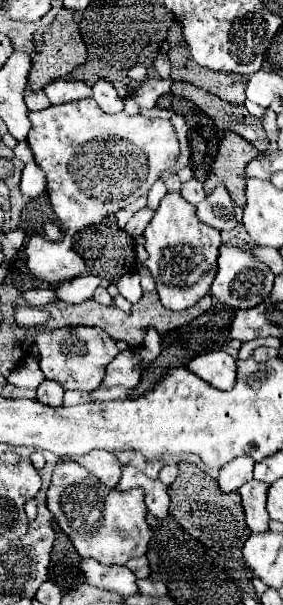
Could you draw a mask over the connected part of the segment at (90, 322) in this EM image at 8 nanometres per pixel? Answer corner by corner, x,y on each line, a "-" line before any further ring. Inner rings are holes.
152,291
152,293
144,293
142,299
138,303
132,305
130,314
125,313
115,306
104,306
96,303
94,299
80,303
80,305
54,305
54,319
60,319
56,323
64,323
64,327
75,326
92,326
100,327
104,329
112,339
116,341
126,341
130,347
140,347
142,345
142,339
144,339
144,333
142,329
144,327
156,327
160,333
166,333
168,329
174,329
174,327
180,327
180,325
188,325
192,319
196,319
198,315
206,313
208,309
212,307
212,297
210,295
204,295
194,307
190,309
184,309
182,313
176,313
176,311
168,311
162,307
158,293

